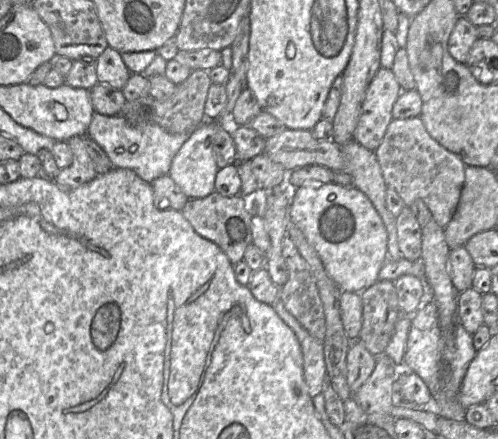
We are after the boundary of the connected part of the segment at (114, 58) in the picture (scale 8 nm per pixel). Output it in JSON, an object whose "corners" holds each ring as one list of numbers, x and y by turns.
{"corners":[[108,46,97,58,97,80,103,85,122,89,127,83,131,72,125,65,119,51]]}

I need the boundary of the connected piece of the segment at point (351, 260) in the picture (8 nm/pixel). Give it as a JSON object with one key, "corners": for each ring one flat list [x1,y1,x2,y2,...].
{"corners":[[334,182,304,184,291,190,289,219,305,235,342,291,361,293,380,280,379,271,388,259,388,235,372,202,358,188]]}

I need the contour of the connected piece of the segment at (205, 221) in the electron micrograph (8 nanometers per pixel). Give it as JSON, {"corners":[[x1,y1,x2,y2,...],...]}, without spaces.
{"corners":[[214,191,204,198,189,199,180,211,194,231,215,243,235,265,243,261,244,253,252,243,249,200,242,195,223,196]]}

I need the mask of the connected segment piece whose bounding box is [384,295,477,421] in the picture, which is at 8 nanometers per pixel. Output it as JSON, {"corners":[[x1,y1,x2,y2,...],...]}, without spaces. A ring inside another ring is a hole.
{"corners":[[427,295,422,305,413,314,402,313,395,323,390,342,384,353,403,370,415,372,427,384,432,400,424,405,448,419,465,420,466,409,458,400,458,393,467,369,477,354,473,345,473,334,457,323,451,338,445,338,438,321,437,305]]}

